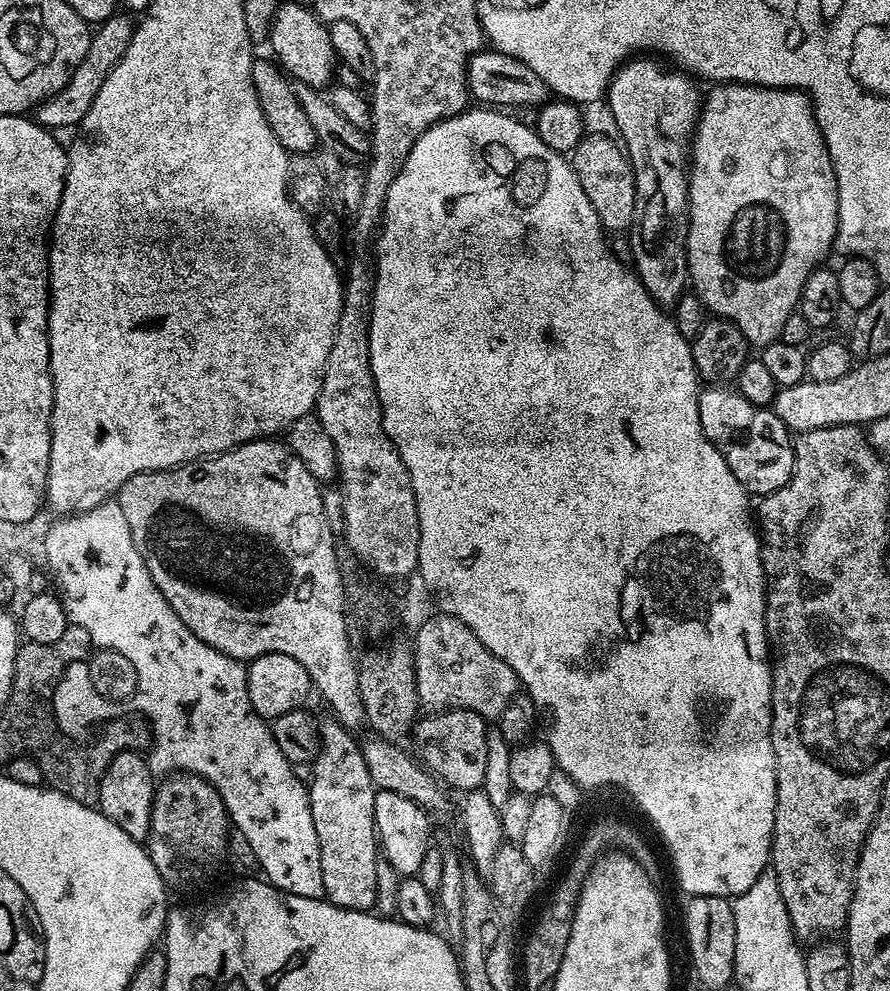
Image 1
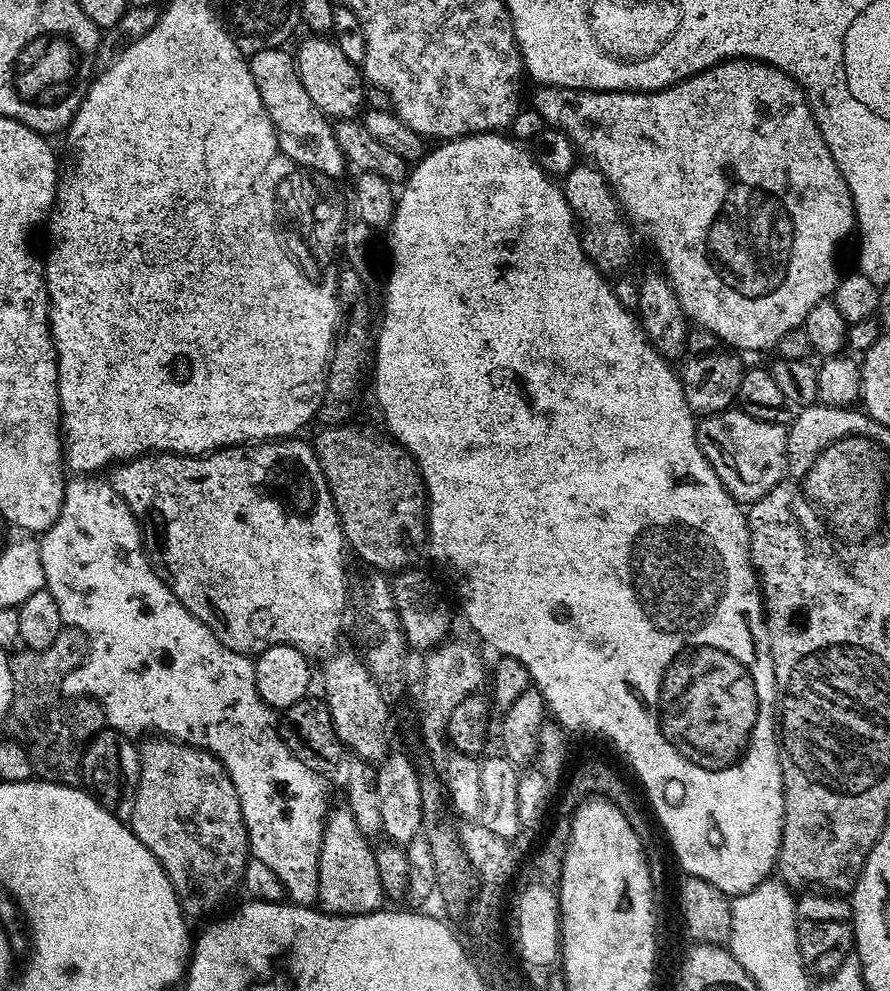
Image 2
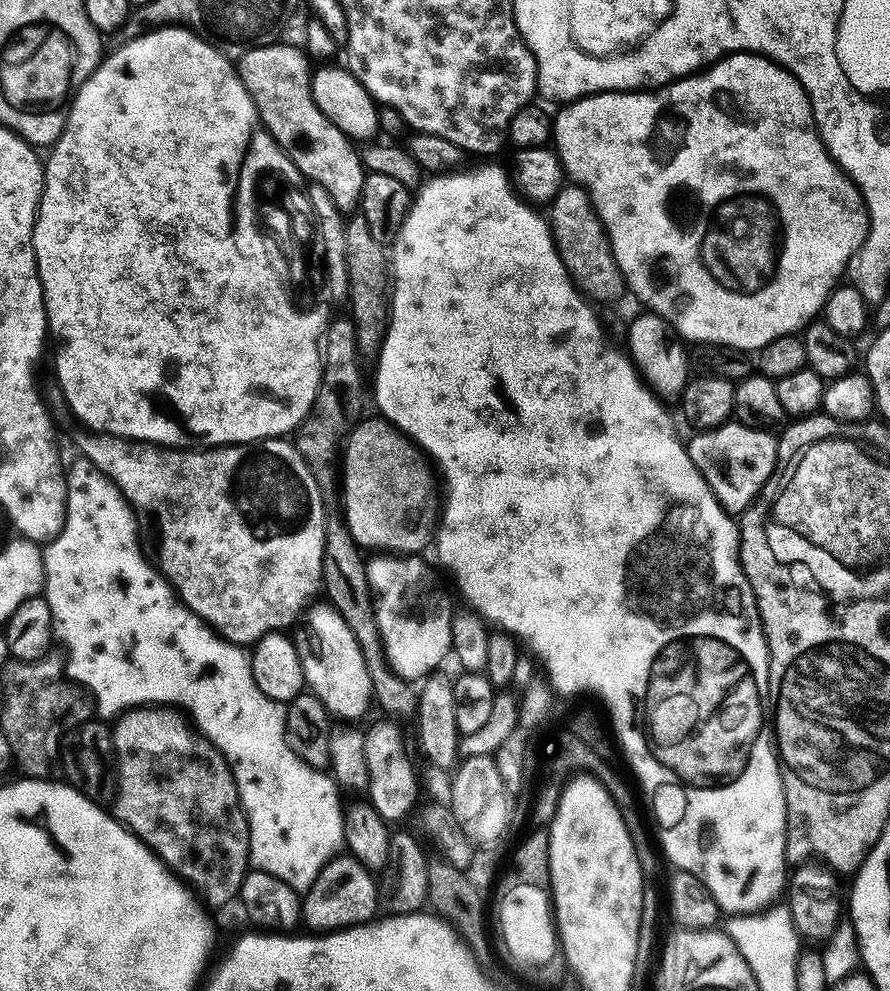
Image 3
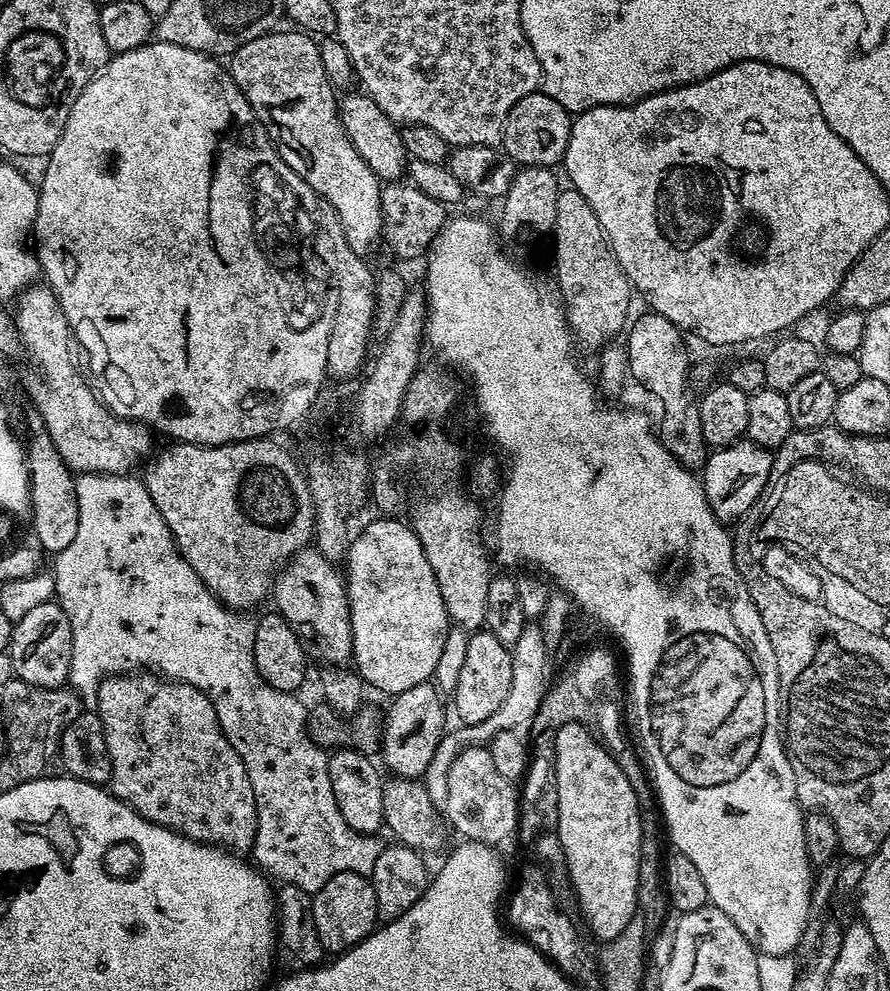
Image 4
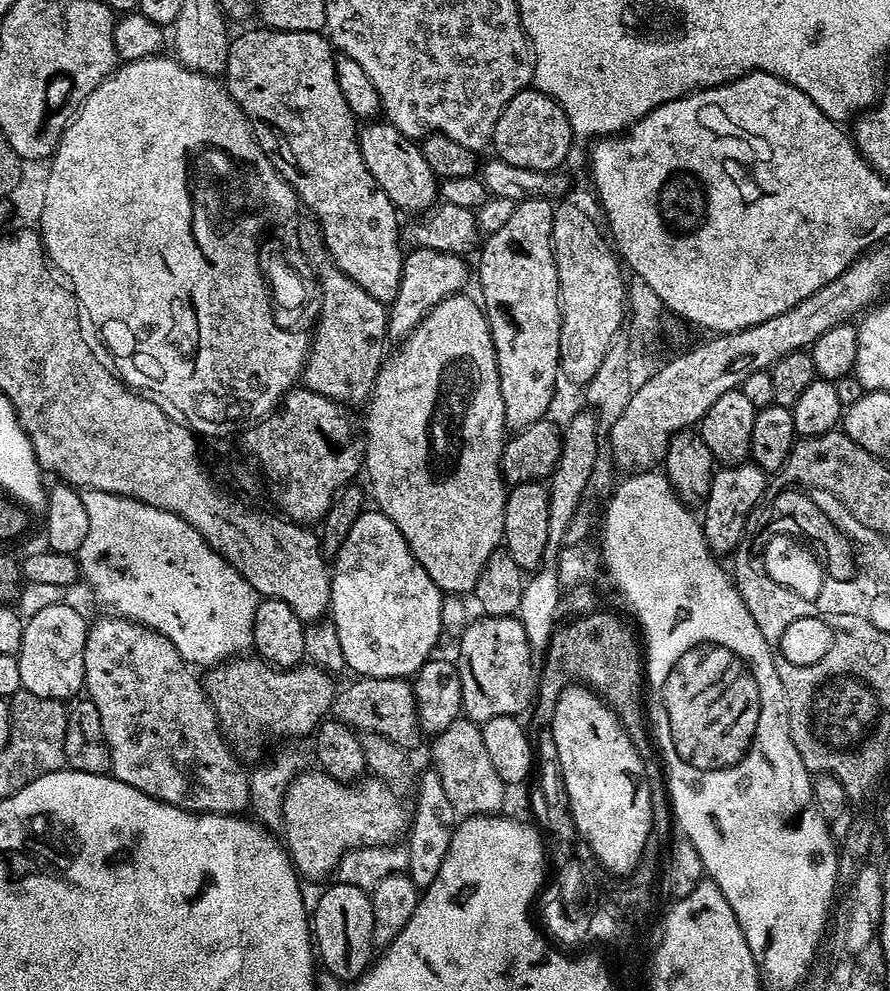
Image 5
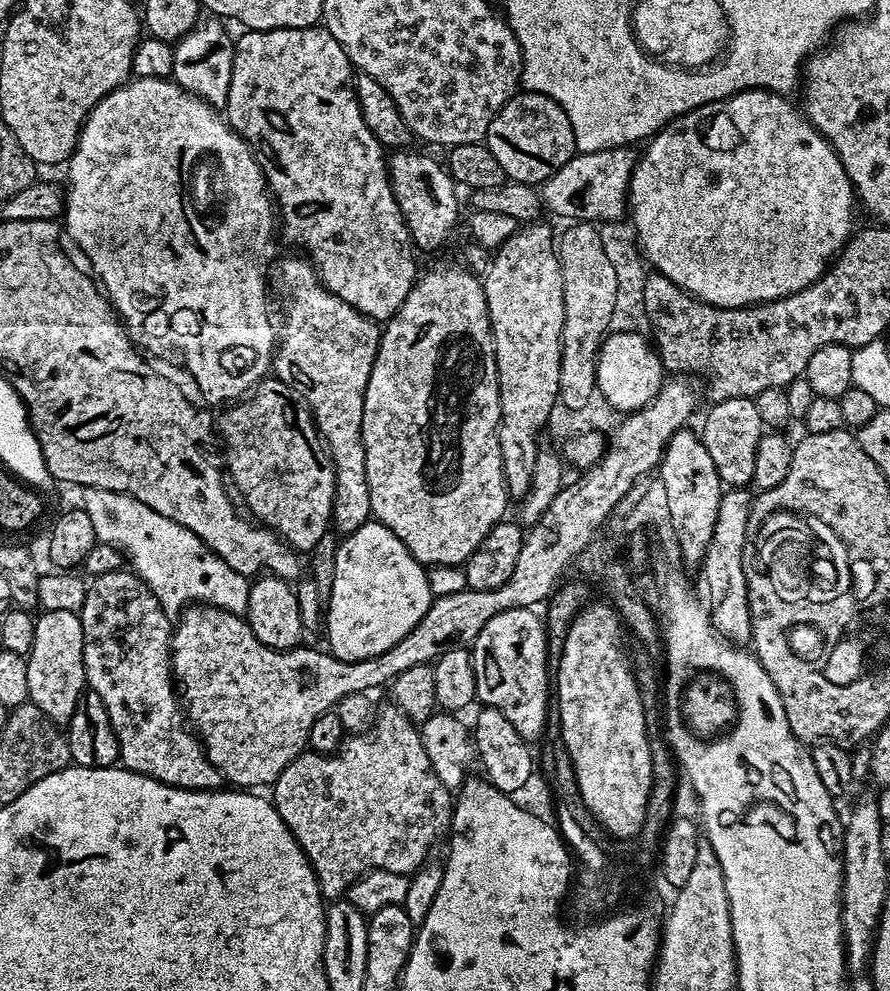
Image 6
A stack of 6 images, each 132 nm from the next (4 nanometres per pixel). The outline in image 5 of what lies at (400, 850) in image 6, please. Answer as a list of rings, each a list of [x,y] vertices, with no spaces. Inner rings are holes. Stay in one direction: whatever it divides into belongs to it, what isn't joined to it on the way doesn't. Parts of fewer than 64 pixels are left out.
[[[297,771],[296,776],[284,790],[284,801],[280,818],[284,828],[283,843],[292,858],[292,867],[305,881],[324,880],[331,877],[340,865],[340,859],[356,848],[383,848],[395,845],[395,840],[403,841],[410,827],[410,808],[396,797],[397,789],[377,778],[357,779],[355,782],[335,780],[325,772]]]

